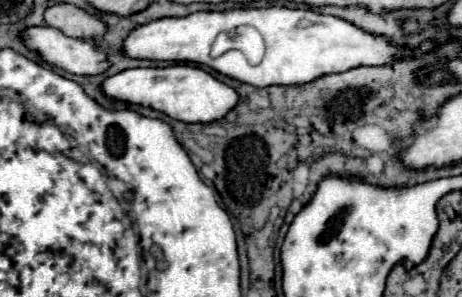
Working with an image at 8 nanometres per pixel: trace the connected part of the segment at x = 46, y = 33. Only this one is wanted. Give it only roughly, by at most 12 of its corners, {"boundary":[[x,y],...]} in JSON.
{"boundary":[[32,26],[28,50],[68,74],[108,68],[100,48],[56,28]]}

